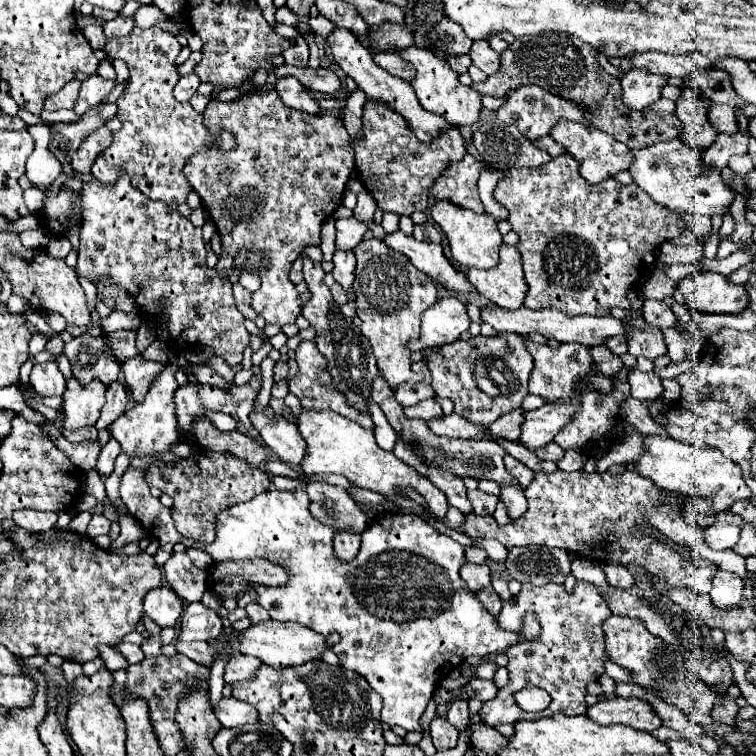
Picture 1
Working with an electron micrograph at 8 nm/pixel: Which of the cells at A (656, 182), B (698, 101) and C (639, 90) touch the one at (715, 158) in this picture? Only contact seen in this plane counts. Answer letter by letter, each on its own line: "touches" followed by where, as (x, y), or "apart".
A: touches (702, 160)
B: touches (711, 143)
C: apart

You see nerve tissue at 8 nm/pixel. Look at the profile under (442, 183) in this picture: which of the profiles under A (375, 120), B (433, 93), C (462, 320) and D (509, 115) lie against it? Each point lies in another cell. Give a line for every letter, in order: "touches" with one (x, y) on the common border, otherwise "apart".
A: touches (443, 172)
B: apart
C: apart
D: apart

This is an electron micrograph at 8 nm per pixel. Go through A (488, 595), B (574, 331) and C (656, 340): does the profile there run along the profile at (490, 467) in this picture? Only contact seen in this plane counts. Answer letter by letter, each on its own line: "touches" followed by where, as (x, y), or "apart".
A: apart
B: apart
C: apart

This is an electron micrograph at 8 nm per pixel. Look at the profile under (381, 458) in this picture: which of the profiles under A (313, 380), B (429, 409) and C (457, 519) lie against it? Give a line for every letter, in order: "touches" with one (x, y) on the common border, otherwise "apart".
A: touches (340, 414)
B: apart
C: touches (444, 514)

